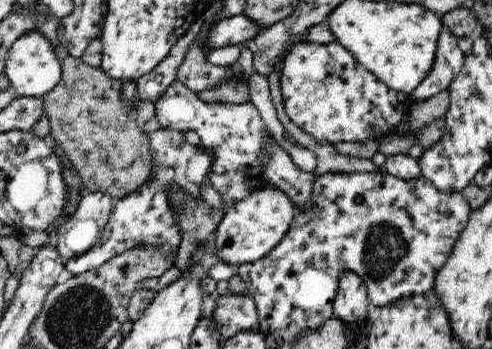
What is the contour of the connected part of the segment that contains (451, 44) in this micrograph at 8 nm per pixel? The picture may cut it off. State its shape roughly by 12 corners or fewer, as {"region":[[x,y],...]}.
{"region":[[443,30],[429,75],[410,93],[422,102],[446,91],[465,55]]}

